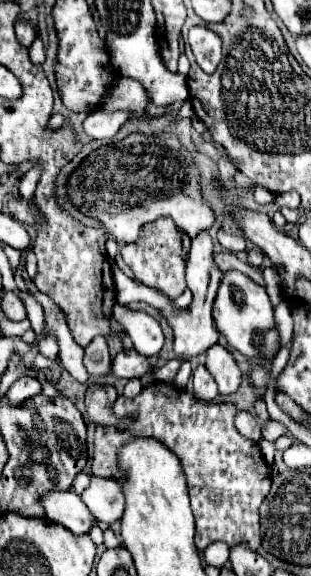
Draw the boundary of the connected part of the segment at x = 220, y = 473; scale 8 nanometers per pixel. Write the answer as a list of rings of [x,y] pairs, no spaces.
[[[153,382],[143,388],[139,396],[119,396],[113,402],[113,414],[123,418],[137,414],[131,430],[117,432],[109,424],[99,424],[95,430],[95,456],[93,474],[99,478],[117,480],[125,476],[121,472],[117,456],[123,444],[133,438],[155,438],[165,444],[179,458],[187,488],[191,496],[191,508],[197,522],[195,544],[203,552],[211,542],[221,540],[227,546],[247,542],[251,550],[261,546],[259,536],[259,506],[269,494],[271,472],[261,454],[259,444],[241,436],[235,428],[235,404],[229,402],[203,402],[187,390],[179,390],[173,384]]]

